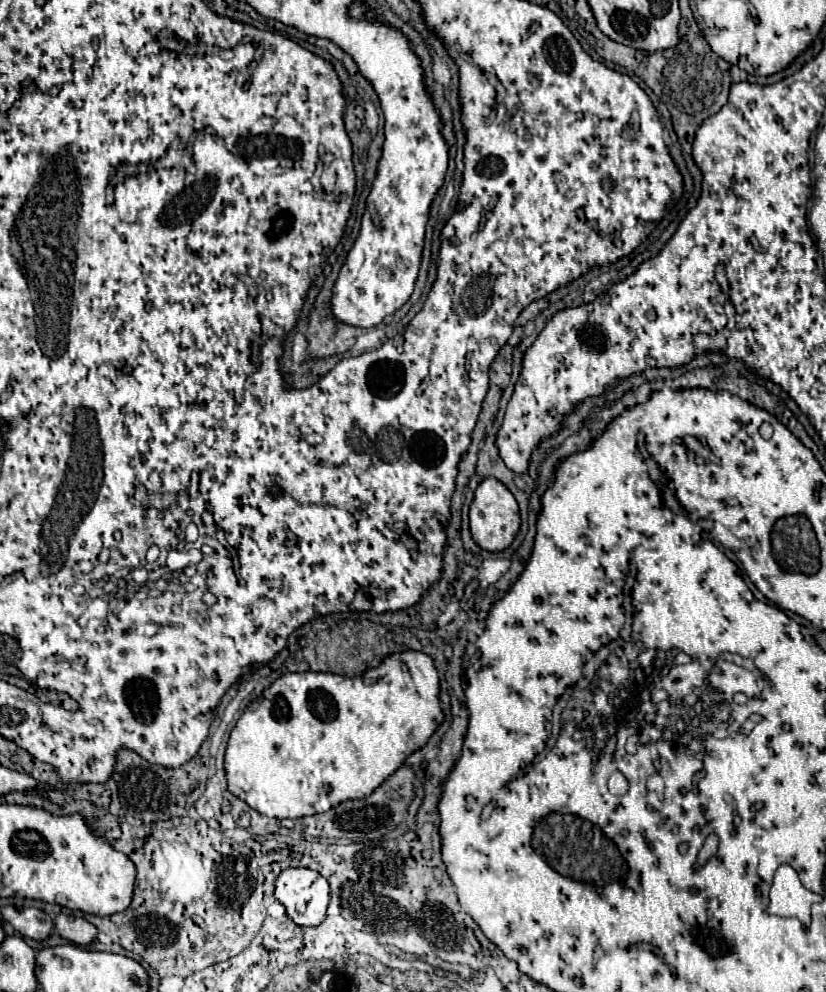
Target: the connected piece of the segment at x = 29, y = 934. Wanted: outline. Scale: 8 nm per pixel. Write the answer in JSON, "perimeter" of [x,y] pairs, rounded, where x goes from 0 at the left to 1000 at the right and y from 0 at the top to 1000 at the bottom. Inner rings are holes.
{"perimeter":[[[4,913],[1,915],[4,927],[8,927],[25,944],[38,948],[54,948],[62,942],[64,927],[45,917],[45,915],[18,915],[18,913]]]}

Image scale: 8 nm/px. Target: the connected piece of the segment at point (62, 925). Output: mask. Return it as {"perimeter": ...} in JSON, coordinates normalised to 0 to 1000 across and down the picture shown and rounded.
{"perimeter":[[[71,921],[67,925],[67,938],[71,944],[81,946],[84,950],[91,950],[93,954],[110,952],[117,942],[117,935],[113,931],[108,931],[103,925],[81,923],[81,921]]]}

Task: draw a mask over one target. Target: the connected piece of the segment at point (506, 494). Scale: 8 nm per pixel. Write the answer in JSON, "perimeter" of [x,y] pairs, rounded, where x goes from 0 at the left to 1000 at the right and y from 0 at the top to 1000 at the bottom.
{"perimeter":[[[587,482],[577,490],[575,502],[568,512],[568,532],[575,548],[592,556],[607,556],[621,546],[628,534],[628,528],[631,528],[631,522],[628,522],[628,512],[621,498],[602,482]]]}

